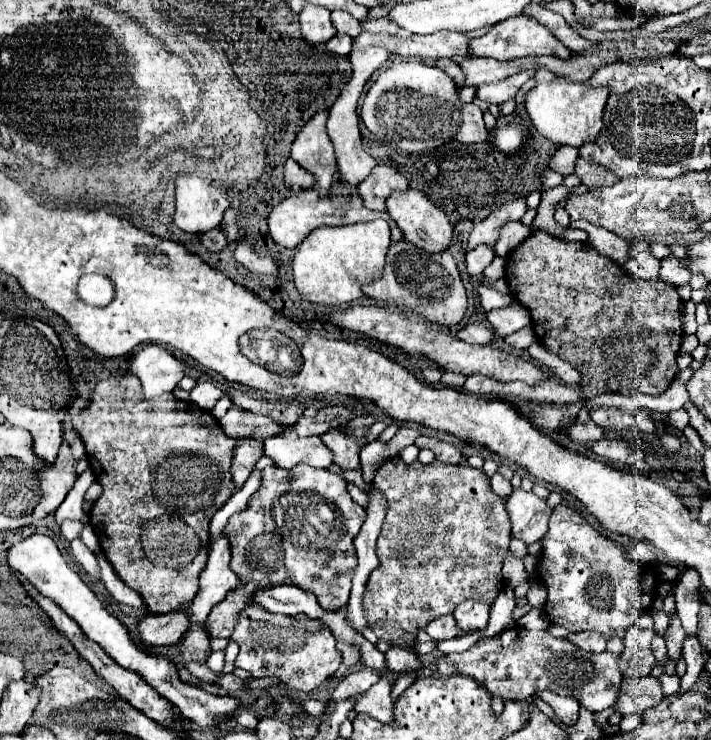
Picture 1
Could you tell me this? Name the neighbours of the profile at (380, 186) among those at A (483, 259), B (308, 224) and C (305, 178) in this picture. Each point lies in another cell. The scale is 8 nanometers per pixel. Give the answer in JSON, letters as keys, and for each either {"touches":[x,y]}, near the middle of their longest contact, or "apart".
{"A":"apart","B":{"touches":[365,205]},"C":"apart"}

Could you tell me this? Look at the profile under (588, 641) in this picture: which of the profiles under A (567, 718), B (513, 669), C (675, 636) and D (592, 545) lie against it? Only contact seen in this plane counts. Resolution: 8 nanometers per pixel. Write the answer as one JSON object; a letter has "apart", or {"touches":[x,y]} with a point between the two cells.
{"A":"apart","B":{"touches":[583,649]},"C":"apart","D":{"touches":[591,631]}}

